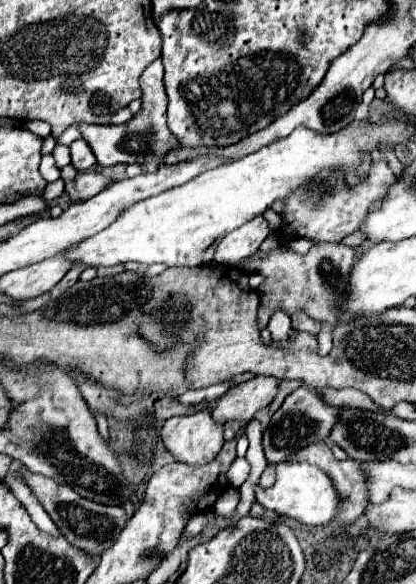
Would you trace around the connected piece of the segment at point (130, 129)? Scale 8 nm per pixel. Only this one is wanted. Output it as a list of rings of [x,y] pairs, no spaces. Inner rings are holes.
[[[154,60],[144,74],[140,76],[140,86],[142,86],[142,108],[140,112],[126,124],[122,126],[94,126],[94,124],[86,124],[86,122],[78,122],[76,126],[82,132],[82,138],[90,144],[96,160],[100,166],[112,166],[112,164],[142,164],[146,172],[154,172],[162,162],[164,162],[164,154],[172,148],[178,148],[178,140],[174,140],[174,136],[170,134],[168,126],[166,126],[166,92],[164,92],[164,68],[160,60]],[[160,146],[164,146],[164,154],[154,154],[160,152]],[[158,156],[158,158],[154,158]]]

